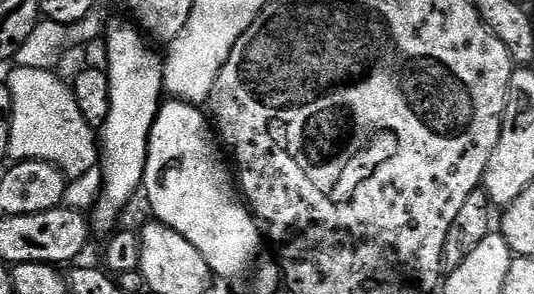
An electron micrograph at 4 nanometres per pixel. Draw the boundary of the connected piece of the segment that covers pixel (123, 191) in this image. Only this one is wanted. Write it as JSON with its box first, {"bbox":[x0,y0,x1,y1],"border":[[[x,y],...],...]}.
{"bbox":[88,21,165,235],"border":[[[132,21],[129,22],[110,25],[104,39],[105,54],[109,57],[107,73],[111,80],[111,112],[107,112],[107,120],[99,130],[99,146],[103,151],[101,194],[88,215],[94,235],[112,235],[118,229],[117,221],[128,208],[129,201],[136,194],[138,197],[145,181],[151,128],[163,105],[165,63],[162,55],[157,55],[146,35]]]}

